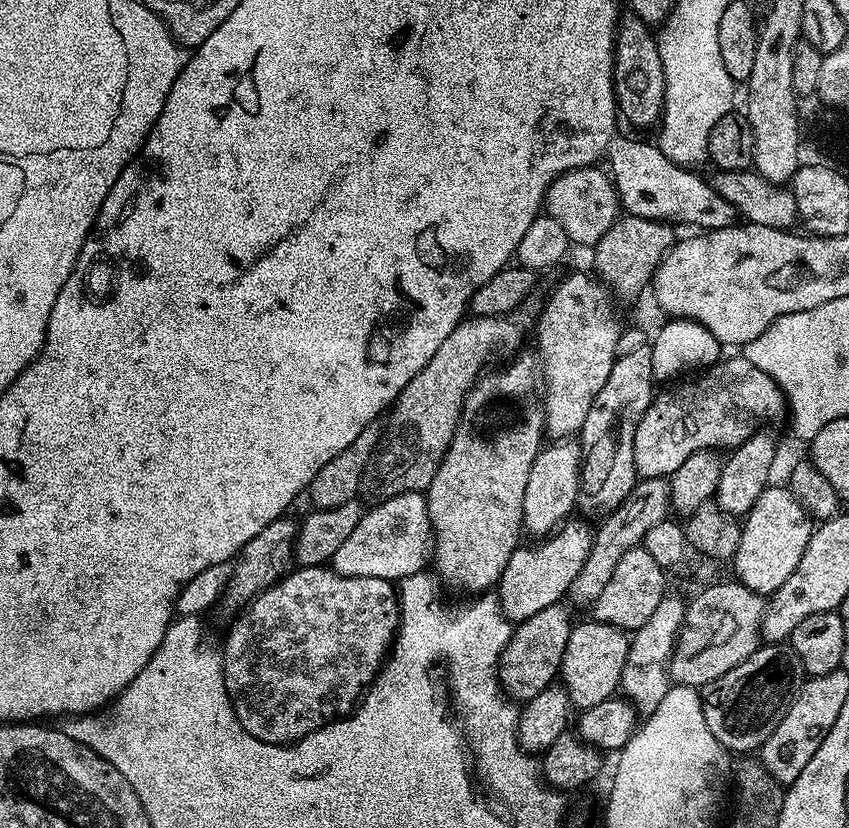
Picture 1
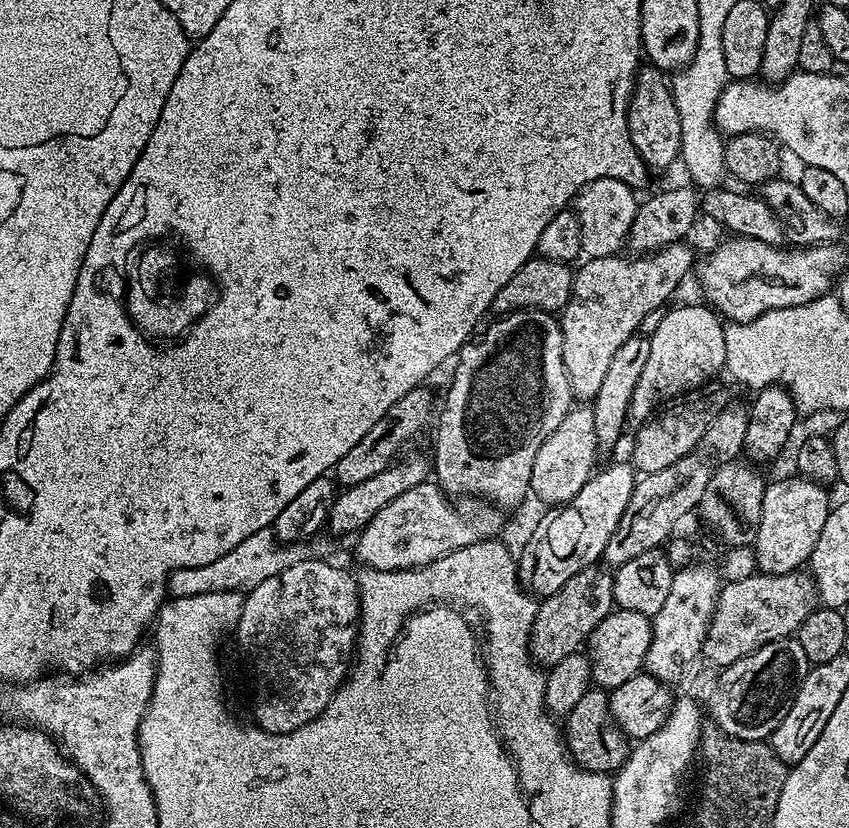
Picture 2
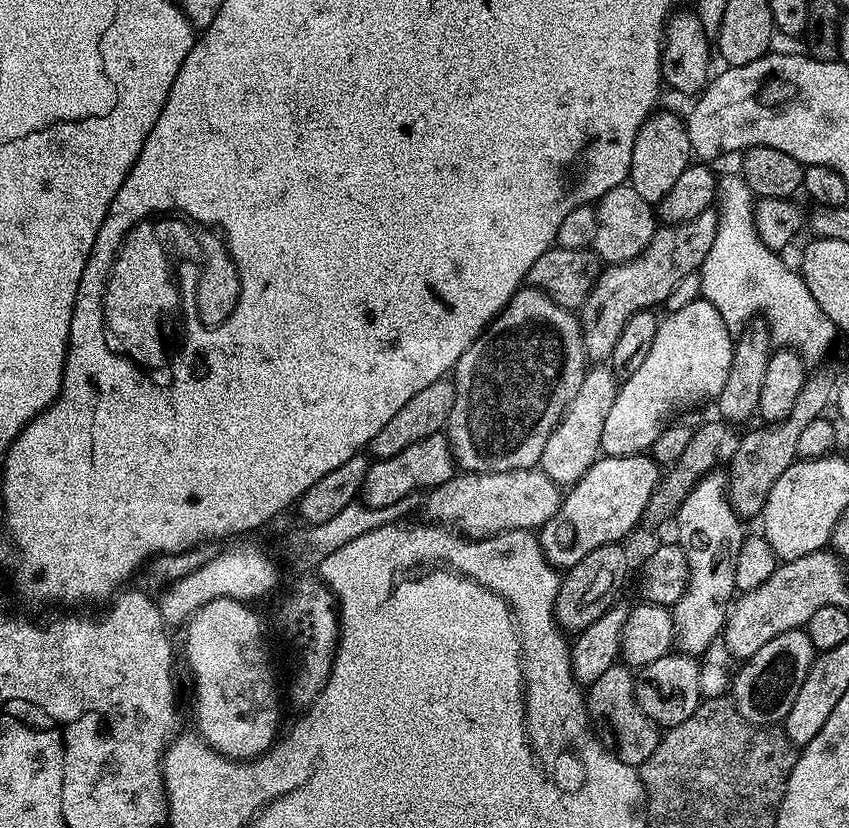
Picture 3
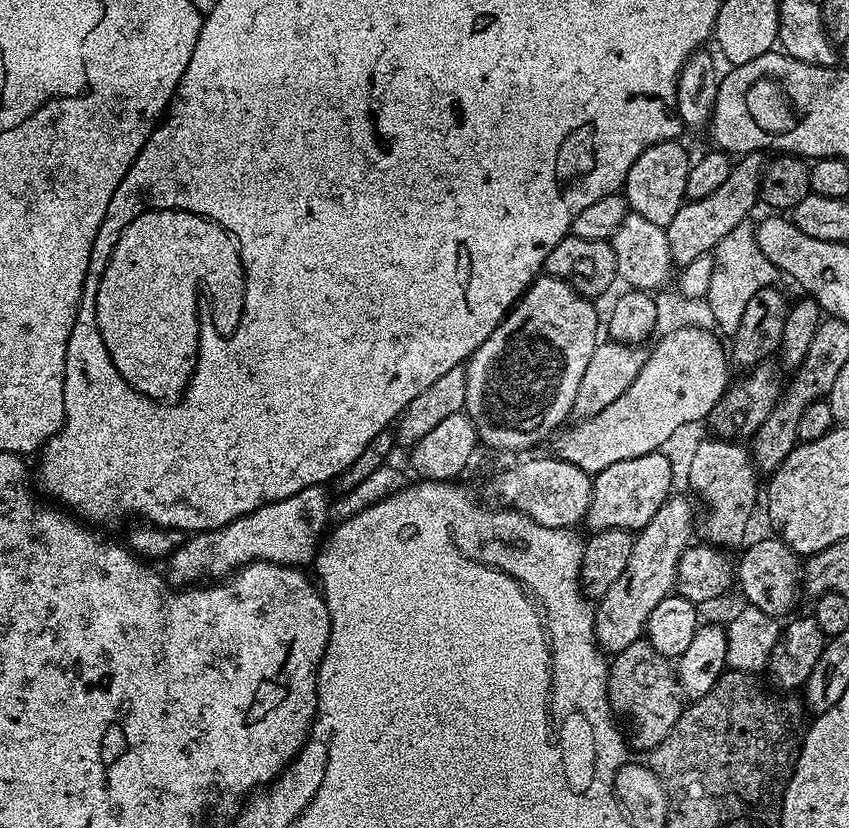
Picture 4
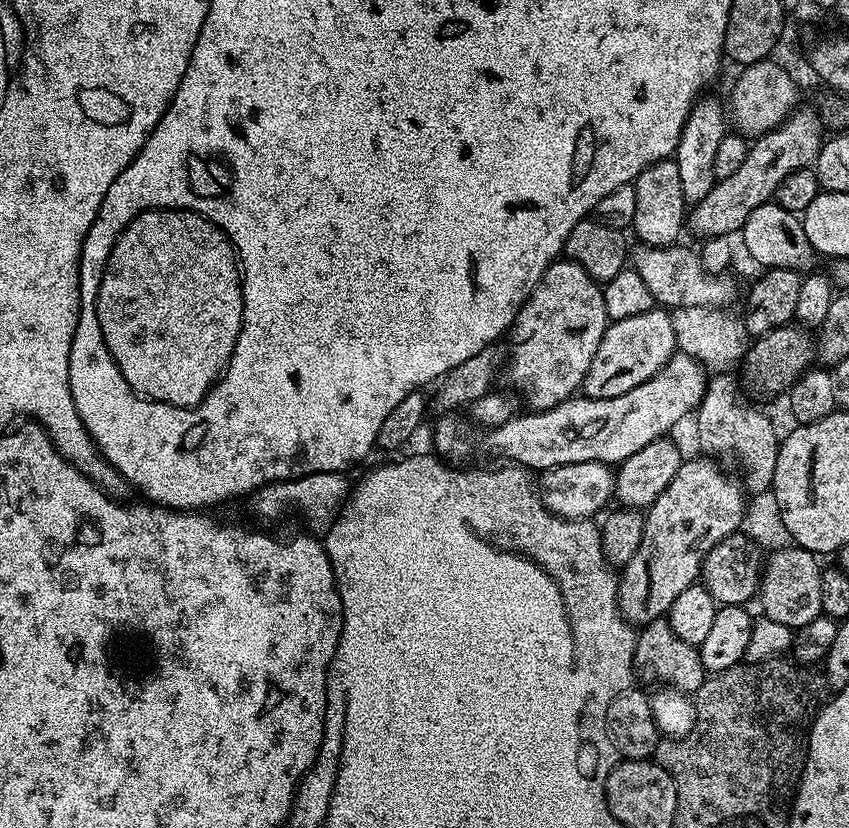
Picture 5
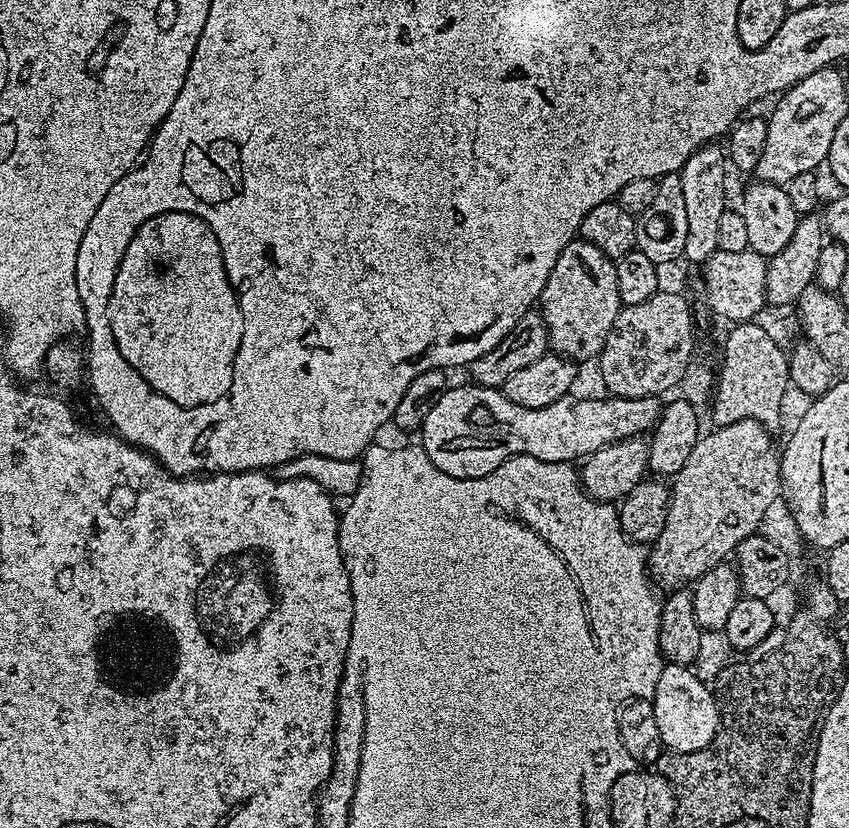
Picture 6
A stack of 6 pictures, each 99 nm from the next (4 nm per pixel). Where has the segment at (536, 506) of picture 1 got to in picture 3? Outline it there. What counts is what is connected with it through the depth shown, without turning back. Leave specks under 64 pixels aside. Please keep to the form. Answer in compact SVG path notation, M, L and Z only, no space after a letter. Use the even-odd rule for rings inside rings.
M592 366L585 371L582 386L578 386L578 394L574 394L570 406L556 423L550 438L546 438L546 446L542 446L542 458L538 467L556 484L577 484L582 474L586 474L586 470L598 459L602 426L606 426L606 414L610 414L610 406L614 406L617 387L617 376L610 367Z

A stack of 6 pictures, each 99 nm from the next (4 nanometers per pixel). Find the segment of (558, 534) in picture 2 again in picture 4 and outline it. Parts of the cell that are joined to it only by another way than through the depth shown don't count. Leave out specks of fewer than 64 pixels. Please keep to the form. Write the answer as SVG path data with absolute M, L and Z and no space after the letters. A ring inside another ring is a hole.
M663 451L642 454L642 458L614 462L614 466L606 466L606 470L595 473L592 481L592 501L586 515L586 524L588 522L592 532L601 532L611 528L639 530L648 525L650 518L654 518L654 514L658 514L658 510L674 492L674 488L672 488L672 460L664 455Z

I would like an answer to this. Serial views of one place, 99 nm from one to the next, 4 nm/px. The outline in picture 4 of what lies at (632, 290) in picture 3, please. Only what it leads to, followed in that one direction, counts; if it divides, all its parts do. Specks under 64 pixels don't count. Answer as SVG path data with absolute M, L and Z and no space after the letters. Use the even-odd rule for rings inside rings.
M751 152L745 155L733 167L730 178L701 200L688 200L674 214L674 222L670 222L666 229L668 233L668 245L672 251L673 265L683 266L696 258L711 253L734 230L734 226L745 223L749 219L748 215L752 212L752 207L758 204L760 195L760 177L764 175L766 160L760 152ZM741 162L741 164L740 164Z

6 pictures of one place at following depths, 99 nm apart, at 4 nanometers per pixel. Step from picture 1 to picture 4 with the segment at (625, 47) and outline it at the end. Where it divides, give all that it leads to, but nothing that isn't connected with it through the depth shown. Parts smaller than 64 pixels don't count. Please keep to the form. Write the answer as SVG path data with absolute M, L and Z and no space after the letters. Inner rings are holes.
M660 138L649 148L641 147L636 154L634 166L624 179L622 195L628 201L631 211L638 213L654 226L667 229L670 222L674 222L674 214L686 203L686 178L690 167L690 155L680 145L676 138Z

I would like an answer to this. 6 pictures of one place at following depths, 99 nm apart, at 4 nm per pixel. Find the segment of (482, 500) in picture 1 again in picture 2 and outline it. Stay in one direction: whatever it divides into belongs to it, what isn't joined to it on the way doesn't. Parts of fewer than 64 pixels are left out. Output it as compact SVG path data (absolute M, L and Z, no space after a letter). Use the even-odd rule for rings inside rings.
M523 308L521 312L509 312L501 315L496 318L496 321L488 329L486 328L479 333L479 336L481 335L480 340L478 336L478 338L465 344L458 353L458 359L455 361L455 364L457 363L456 373L453 374L452 385L449 386L448 393L444 396L444 409L441 412L439 409L438 412L438 423L435 425L435 428L437 427L436 449L430 452L430 464L434 469L435 483L439 484L440 489L448 493L449 497L483 498L501 510L509 510L508 508L518 507L524 499L529 499L534 458L537 456L542 442L546 442L546 438L550 438L550 434L554 434L554 430L558 430L558 422L562 422L564 415L574 406L574 397L568 371L566 370L566 362L562 358L560 321L553 313L543 312L537 308Z

